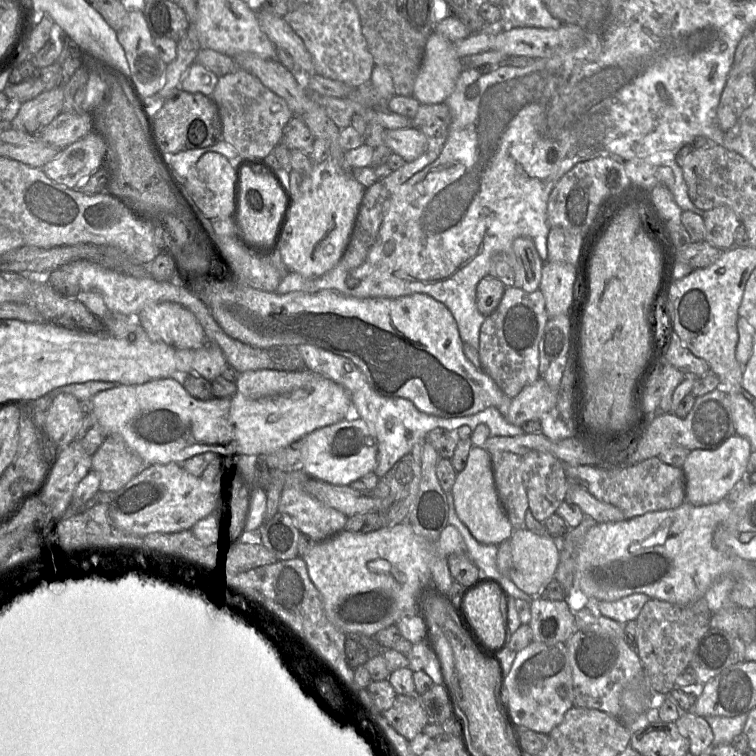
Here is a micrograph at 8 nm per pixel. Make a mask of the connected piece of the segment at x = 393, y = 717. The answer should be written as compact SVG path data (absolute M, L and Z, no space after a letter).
M397 695L383 715L389 724L409 741L422 733L428 723L418 695Z

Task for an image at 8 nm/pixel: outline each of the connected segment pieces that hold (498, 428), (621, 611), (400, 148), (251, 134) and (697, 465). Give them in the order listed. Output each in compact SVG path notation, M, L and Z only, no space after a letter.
M488 407L481 412L464 417L440 418L443 421L465 419L468 423L467 426L472 431L479 424L485 424L489 428L491 436L516 437L525 434L521 426L509 423L496 407Z
M634 593L612 602L591 602L590 609L619 623L636 620L644 604L651 598L643 593Z
M414 127L385 129L383 140L392 153L398 154L406 162L419 158L428 146L426 136Z
M240 68L219 76L211 97L219 110L223 139L235 148L240 159L265 159L280 142L287 122L295 116L284 99Z
M737 434L729 437L719 447L711 450L691 450L683 464L685 475L685 501L695 505L709 505L726 497L743 482L746 467L752 453L749 440Z

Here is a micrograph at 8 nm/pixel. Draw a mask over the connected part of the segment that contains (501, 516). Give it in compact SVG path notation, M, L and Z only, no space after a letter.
M474 446L471 448L465 468L457 474L452 494L459 519L478 542L499 545L510 539L513 527L500 502L494 482L491 454L486 449Z

